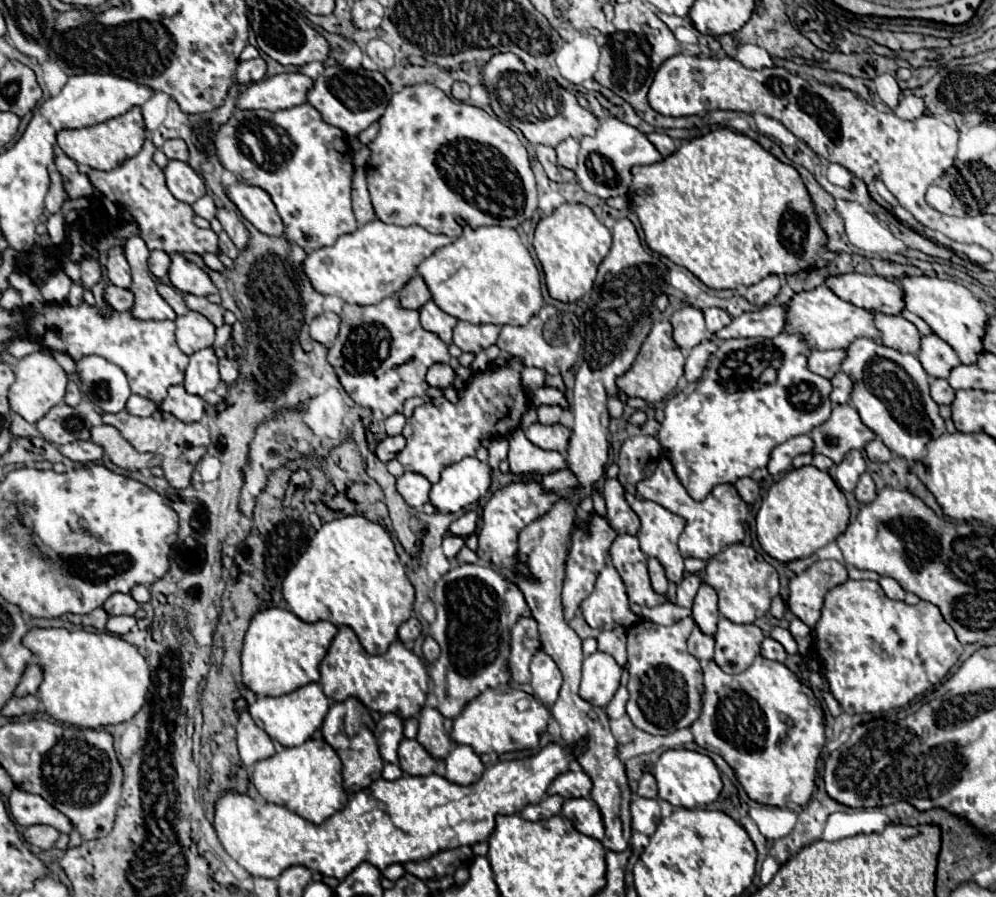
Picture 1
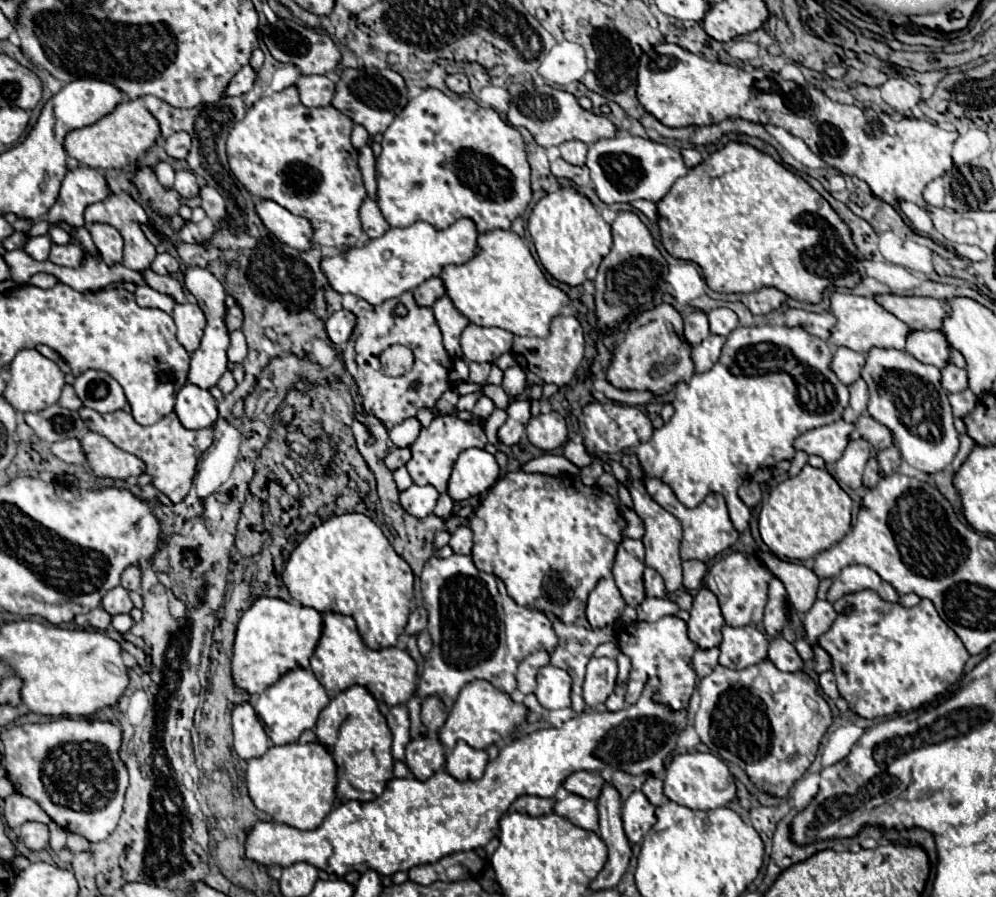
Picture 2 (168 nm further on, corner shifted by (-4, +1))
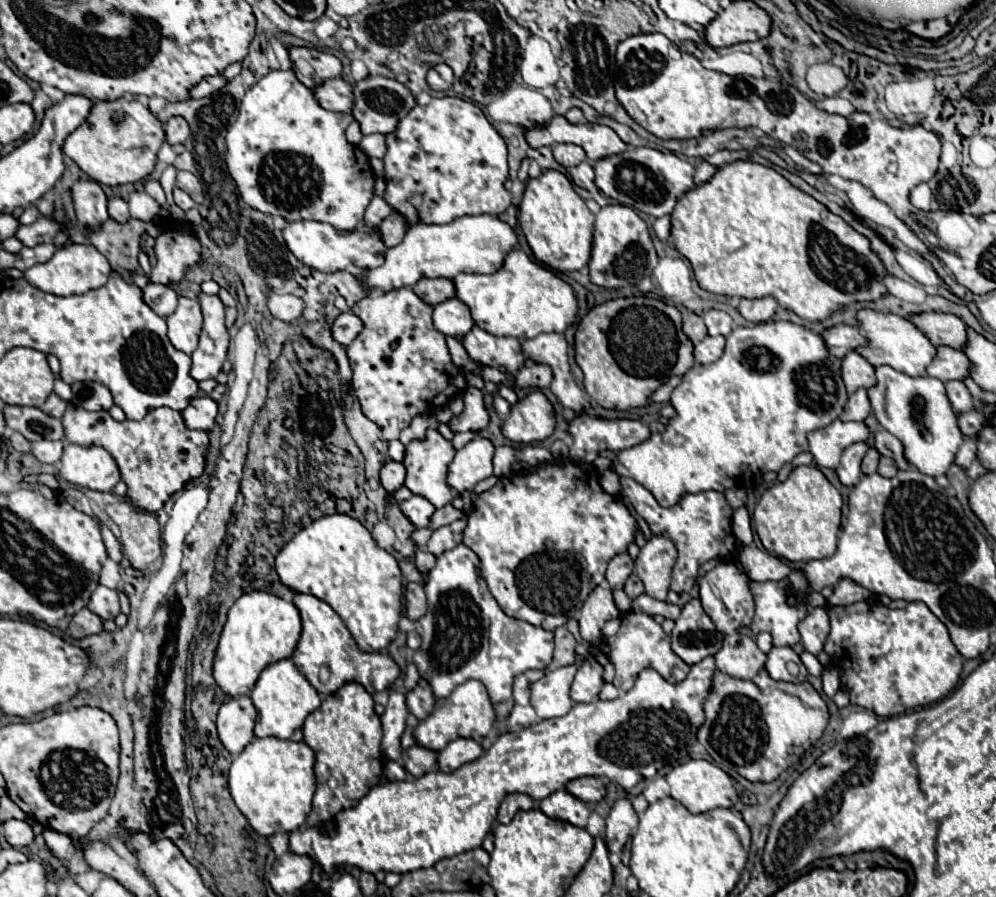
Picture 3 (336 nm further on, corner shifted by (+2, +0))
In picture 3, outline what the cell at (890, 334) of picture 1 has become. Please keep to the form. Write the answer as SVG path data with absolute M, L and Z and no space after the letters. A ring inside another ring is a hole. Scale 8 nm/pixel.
M935 347L935 359L927 365L927 375L937 377L941 381L963 379L969 375L969 359L963 351L955 351L953 347Z

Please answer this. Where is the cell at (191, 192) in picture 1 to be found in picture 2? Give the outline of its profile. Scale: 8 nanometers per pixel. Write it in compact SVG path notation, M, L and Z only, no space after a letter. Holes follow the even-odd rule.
M179 170L175 174L175 190L183 196L183 198L193 198L197 196L197 190L199 190L199 184L195 180L195 176L191 172L183 172Z

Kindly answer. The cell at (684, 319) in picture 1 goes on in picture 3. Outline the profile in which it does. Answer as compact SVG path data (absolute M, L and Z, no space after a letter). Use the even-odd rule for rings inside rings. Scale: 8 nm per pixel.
M683 309L683 331L693 341L693 345L701 343L707 337L707 327L699 315L689 309Z

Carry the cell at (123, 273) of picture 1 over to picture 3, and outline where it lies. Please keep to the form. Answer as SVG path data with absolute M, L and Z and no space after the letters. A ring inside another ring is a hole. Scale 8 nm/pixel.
M77 181L73 185L73 205L77 221L87 231L97 231L109 219L107 197L95 181Z

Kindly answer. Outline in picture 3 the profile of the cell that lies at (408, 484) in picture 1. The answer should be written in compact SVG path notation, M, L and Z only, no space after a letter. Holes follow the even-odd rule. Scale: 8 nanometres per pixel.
M411 495L407 501L401 501L399 507L415 527L427 527L431 515L435 513L435 507L421 495Z

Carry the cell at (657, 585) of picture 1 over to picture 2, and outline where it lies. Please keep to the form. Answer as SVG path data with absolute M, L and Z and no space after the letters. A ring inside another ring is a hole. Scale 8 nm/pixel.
M645 568L645 572L643 572L643 584L645 584L645 594L647 594L647 596L667 598L667 600L673 602L675 594L669 594L669 592L665 590L665 584L661 582L661 576L659 576L655 570Z

